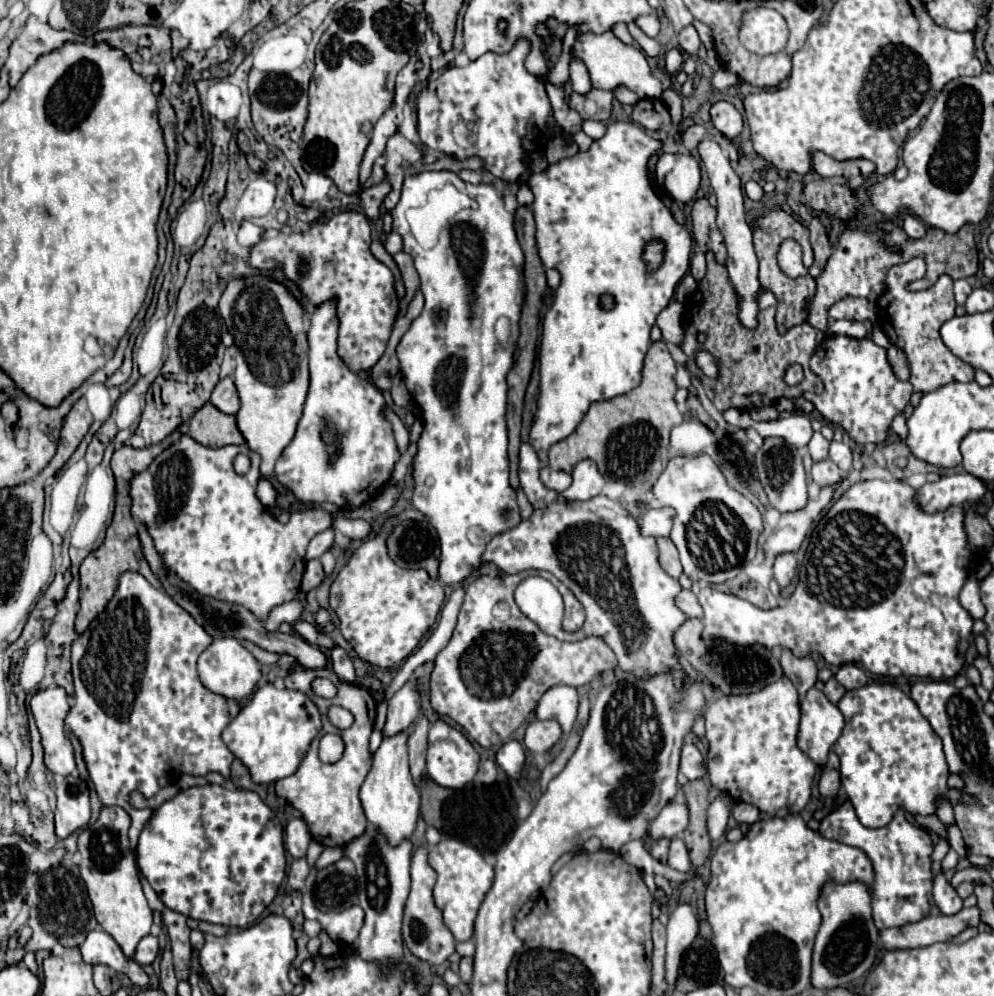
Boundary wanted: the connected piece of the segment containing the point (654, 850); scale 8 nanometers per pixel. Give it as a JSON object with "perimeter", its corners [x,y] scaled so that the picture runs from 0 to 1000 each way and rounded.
{"perimeter":[[[651,841],[653,845],[653,855],[657,861],[661,861],[663,865],[671,867],[671,851],[673,851],[673,843],[663,843],[663,845],[657,845],[655,841]]]}

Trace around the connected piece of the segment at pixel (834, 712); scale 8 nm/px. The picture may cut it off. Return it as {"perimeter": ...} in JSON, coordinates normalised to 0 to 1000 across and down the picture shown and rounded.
{"perimeter":[[[816,691],[806,705],[806,727],[802,737],[802,749],[822,767],[832,765],[832,757],[838,751],[840,743],[846,739],[850,725],[848,717],[832,699]]]}

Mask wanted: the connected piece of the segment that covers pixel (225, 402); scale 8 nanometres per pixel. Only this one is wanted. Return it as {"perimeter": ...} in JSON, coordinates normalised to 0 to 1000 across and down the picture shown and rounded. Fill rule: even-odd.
{"perimeter":[[[232,378],[220,382],[220,386],[216,388],[216,392],[212,396],[212,406],[226,416],[238,416],[240,396],[238,396],[238,390],[236,390],[236,384]]]}

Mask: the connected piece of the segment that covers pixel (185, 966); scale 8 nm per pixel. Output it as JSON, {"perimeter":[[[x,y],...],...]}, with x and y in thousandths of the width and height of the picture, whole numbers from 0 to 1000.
{"perimeter":[[[142,880],[144,886],[144,894],[146,900],[150,904],[152,912],[158,912],[164,918],[164,928],[168,930],[170,936],[170,944],[172,944],[172,954],[174,954],[174,968],[176,968],[176,978],[178,984],[190,984],[192,978],[192,948],[190,948],[190,930],[188,930],[188,922],[180,916],[170,914],[160,900],[156,898],[156,894],[150,890],[150,886]]]}

